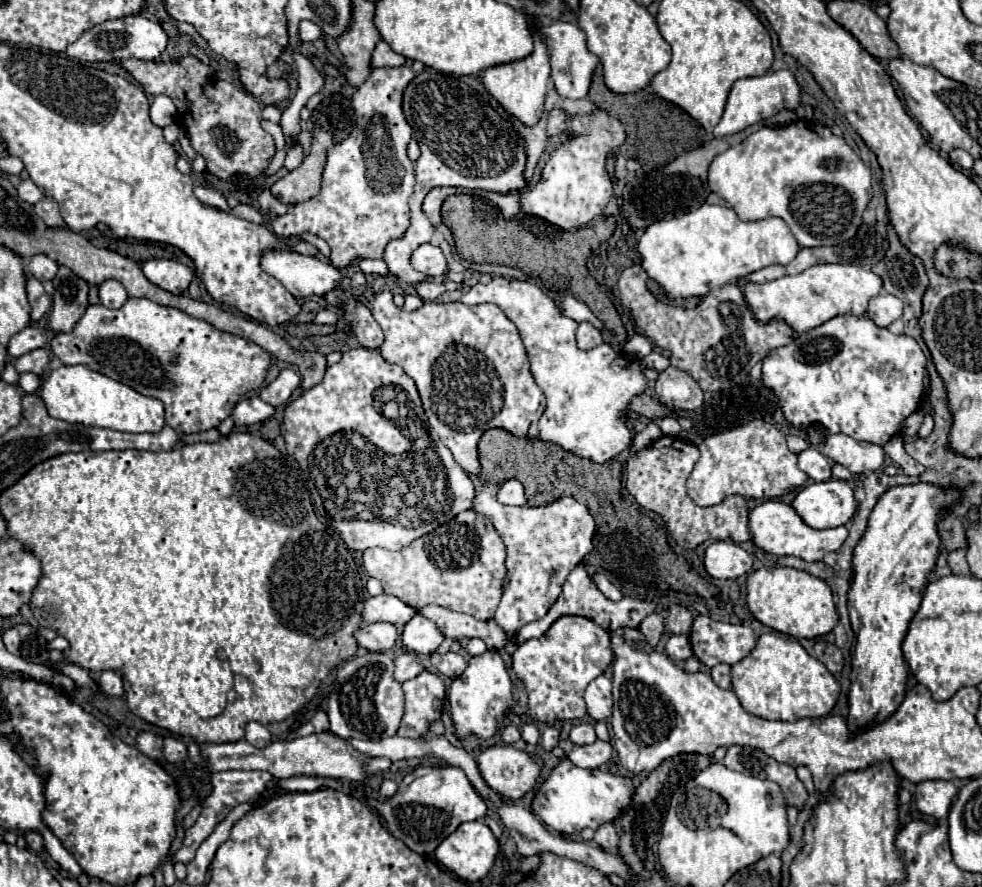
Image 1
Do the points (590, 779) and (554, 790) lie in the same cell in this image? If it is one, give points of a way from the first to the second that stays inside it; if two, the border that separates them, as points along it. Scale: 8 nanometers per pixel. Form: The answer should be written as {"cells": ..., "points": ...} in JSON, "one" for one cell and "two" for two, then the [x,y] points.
{"cells":"one","points":[[570,784]]}

